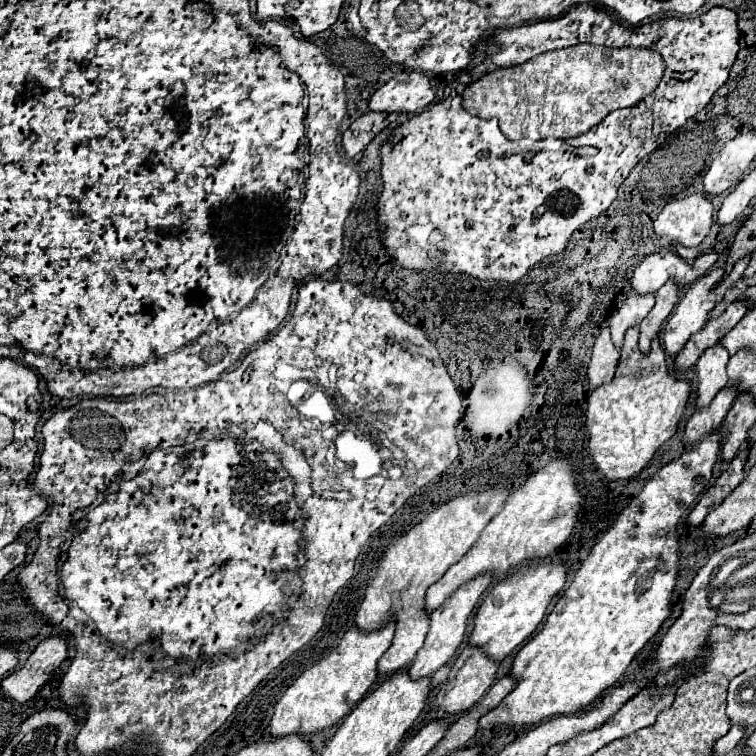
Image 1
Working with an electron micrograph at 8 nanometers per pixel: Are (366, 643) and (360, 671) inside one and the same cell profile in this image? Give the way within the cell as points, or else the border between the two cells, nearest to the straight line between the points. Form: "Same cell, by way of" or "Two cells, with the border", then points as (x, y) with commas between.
Same cell, by way of (365, 657)

